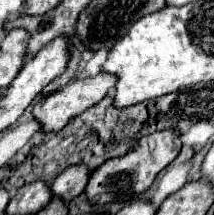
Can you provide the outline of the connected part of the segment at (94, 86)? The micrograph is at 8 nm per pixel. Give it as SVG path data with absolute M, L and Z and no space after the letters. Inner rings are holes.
M97 74L83 80L73 80L61 90L49 94L33 106L33 116L43 132L59 132L71 118L97 104L113 88L111 74Z

